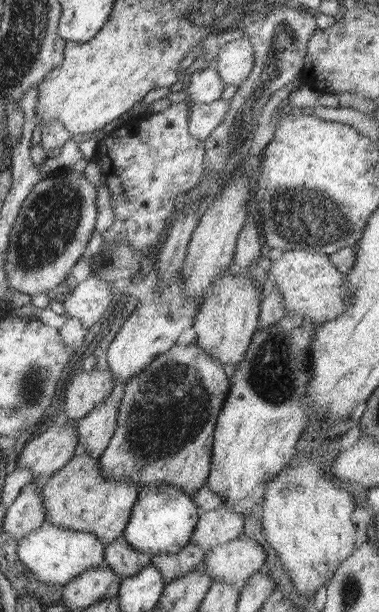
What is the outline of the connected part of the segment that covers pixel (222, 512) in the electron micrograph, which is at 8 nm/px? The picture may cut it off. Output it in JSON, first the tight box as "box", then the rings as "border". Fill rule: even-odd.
{"box":[191,505,245,553],"border":[[[223,505],[217,509],[201,512],[195,525],[191,542],[201,545],[207,553],[213,546],[223,545],[243,534],[245,517]]]}

